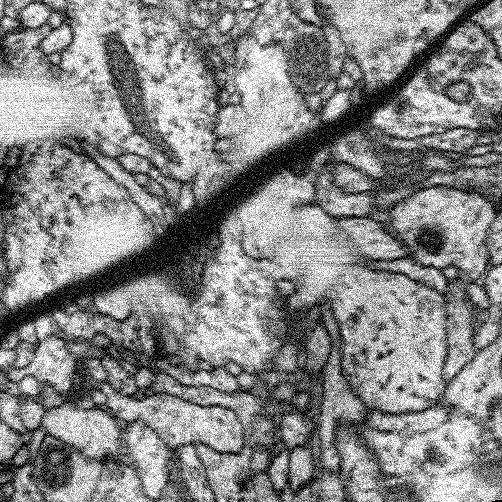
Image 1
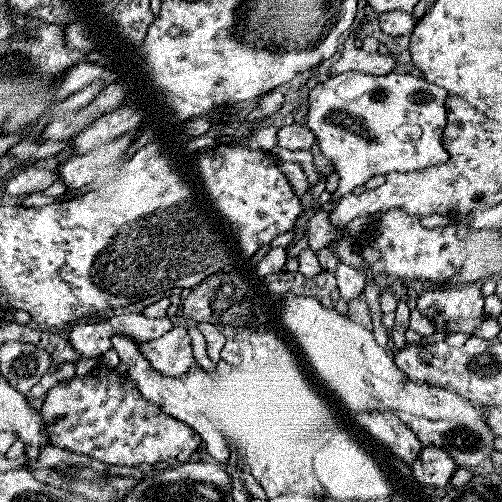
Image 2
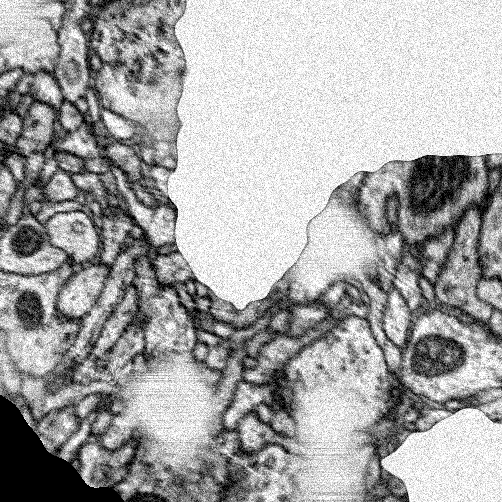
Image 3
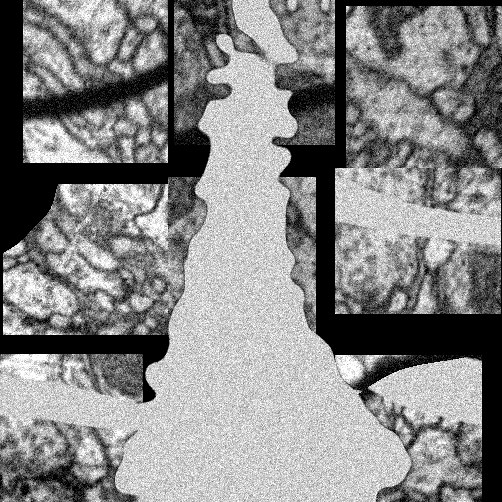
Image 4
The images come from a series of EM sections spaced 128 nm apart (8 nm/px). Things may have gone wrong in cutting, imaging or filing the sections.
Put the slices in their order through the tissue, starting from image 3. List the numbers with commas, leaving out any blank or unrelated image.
3, 1, 4, 2

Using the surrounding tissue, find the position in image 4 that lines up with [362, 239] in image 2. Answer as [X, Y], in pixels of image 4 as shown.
[133, 316]

